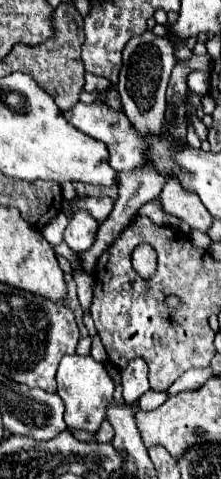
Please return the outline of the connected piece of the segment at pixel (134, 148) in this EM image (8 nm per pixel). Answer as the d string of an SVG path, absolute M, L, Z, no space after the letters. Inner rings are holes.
M76 103L72 109L68 109L64 113L64 117L76 127L80 129L82 133L98 139L98 141L104 141L108 145L108 151L110 151L110 165L116 169L116 171L124 171L124 169L136 169L138 165L144 165L148 155L144 155L146 151L146 143L144 139L134 131L134 127L130 125L128 117L122 113L122 111L114 111L102 103L90 103L90 105L84 105L84 103Z

